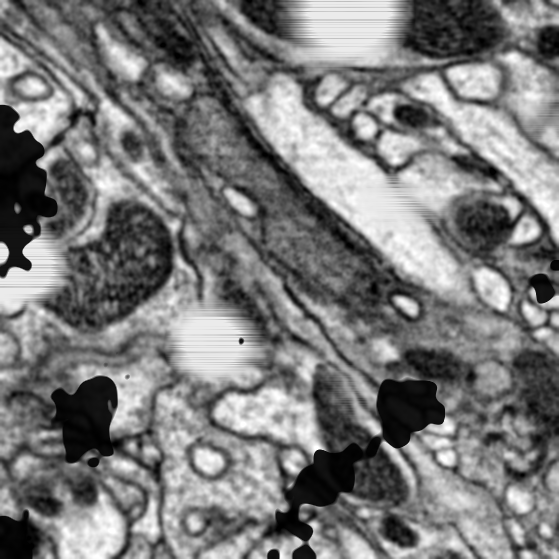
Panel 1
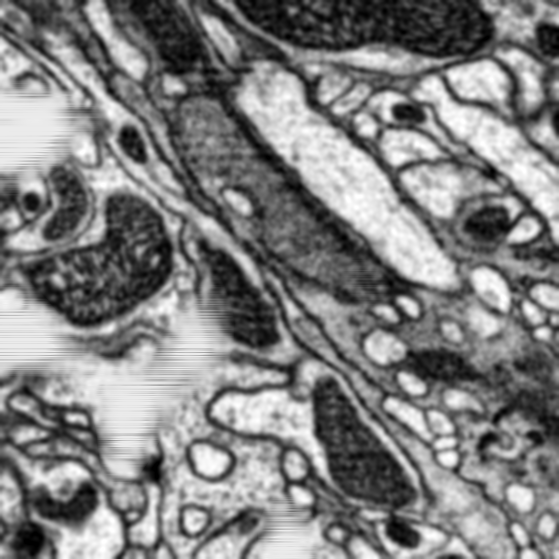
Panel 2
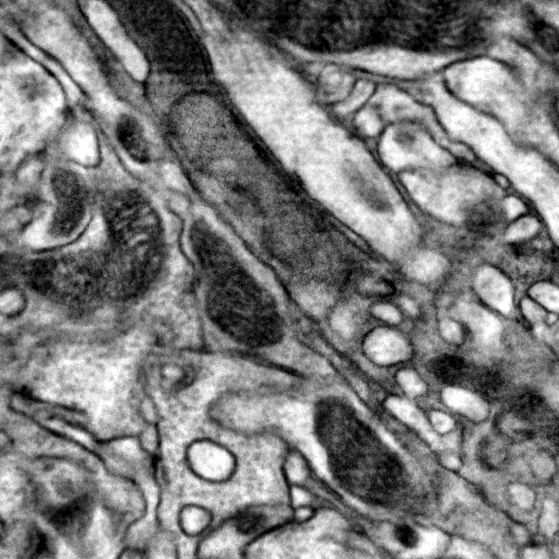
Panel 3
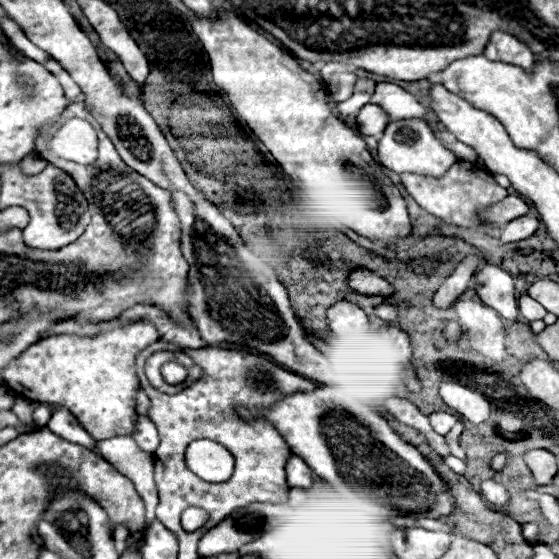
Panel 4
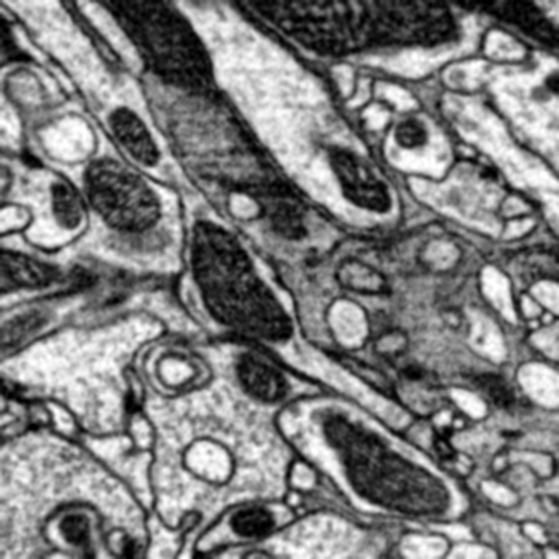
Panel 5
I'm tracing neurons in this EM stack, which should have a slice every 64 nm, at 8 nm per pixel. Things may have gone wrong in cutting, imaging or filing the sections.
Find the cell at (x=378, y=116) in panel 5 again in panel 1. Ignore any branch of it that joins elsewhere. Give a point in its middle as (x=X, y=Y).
(x=364, y=128)

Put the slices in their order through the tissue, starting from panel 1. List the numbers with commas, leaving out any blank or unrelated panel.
1, 2, 3, 4, 5

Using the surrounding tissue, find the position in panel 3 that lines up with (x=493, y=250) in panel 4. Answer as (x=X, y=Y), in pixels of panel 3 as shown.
(x=493, y=250)

